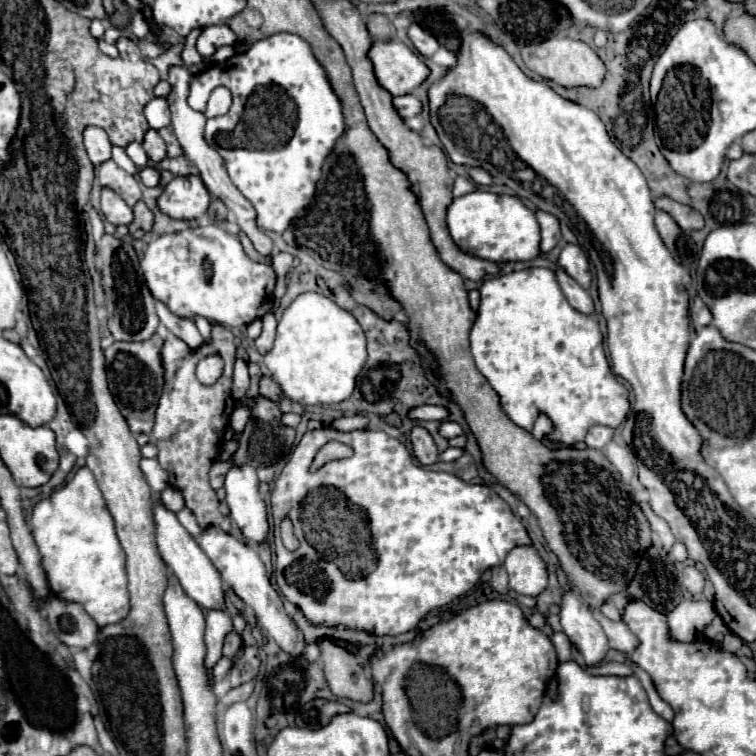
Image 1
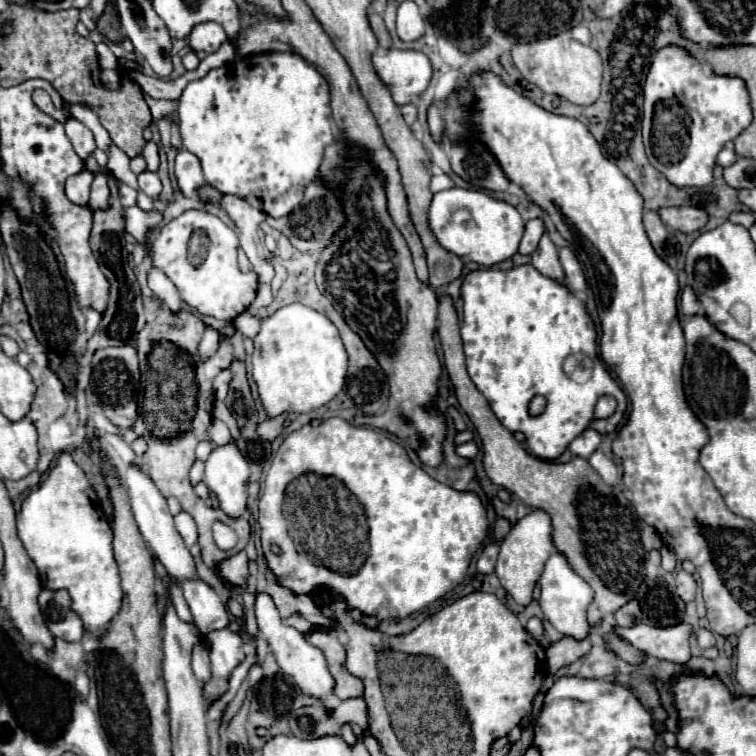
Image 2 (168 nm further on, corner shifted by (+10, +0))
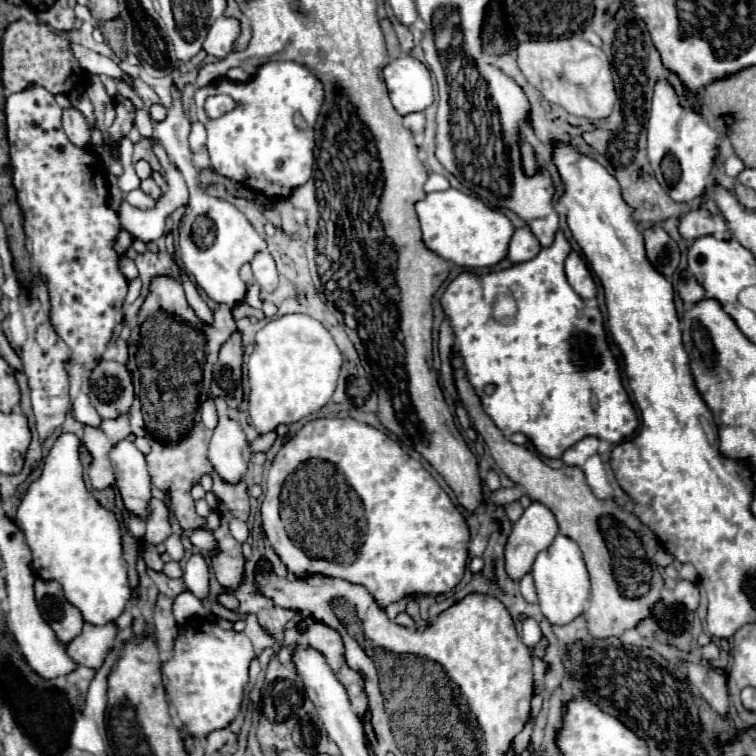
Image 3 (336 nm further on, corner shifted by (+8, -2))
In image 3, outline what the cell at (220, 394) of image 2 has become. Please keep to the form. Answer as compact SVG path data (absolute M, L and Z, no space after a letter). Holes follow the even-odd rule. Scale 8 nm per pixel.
M222 397L214 398L218 410L218 424L212 430L212 440L208 448L208 460L212 462L214 470L220 474L222 480L236 484L242 480L252 450L248 446L246 434L238 424L234 412L228 408Z

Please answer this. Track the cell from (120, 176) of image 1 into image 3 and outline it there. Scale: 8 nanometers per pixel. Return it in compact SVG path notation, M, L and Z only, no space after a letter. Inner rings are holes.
M138 188L138 190L128 192L128 194L126 194L126 200L128 200L132 206L140 208L140 210L150 210L150 208L154 208L154 206L156 206L156 200L154 200L154 198L150 198L148 194L144 194L140 188Z

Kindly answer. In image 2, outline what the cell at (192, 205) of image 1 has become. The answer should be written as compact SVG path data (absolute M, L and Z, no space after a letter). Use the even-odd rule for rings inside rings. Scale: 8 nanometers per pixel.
M182 150L176 156L176 168L174 168L174 176L176 176L176 184L180 188L180 192L186 198L192 198L196 194L196 190L206 184L204 176L202 176L202 168L200 168L200 160L196 160L196 156L192 156L192 152Z

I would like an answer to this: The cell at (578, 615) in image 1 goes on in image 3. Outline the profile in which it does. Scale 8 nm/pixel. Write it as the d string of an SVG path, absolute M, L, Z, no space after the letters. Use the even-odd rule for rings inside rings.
M558 534L554 542L536 556L534 566L532 566L532 576L534 576L538 604L542 608L542 614L552 624L568 624L578 614L584 612L584 604L590 598L590 580L588 580L588 572L582 560L582 552L572 538Z

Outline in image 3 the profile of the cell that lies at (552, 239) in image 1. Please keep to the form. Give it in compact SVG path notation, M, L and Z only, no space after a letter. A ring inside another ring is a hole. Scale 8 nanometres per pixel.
M524 226L514 232L506 258L512 264L520 264L520 262L534 258L534 254L538 254L538 250L540 250L540 242L534 238L534 234L530 234L530 228Z

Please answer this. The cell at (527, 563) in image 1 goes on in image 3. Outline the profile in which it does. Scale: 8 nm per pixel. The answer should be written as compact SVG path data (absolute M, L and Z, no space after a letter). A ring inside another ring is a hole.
M532 502L522 518L512 526L512 534L508 538L504 556L506 556L506 572L510 578L520 580L530 566L538 552L546 550L554 536L558 534L558 524L554 514L540 502Z

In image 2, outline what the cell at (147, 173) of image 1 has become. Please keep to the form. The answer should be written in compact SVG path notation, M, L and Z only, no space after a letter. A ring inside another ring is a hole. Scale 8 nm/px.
M144 170L142 174L138 174L138 186L140 190L144 190L150 198L156 198L162 190L162 184L160 184L160 178L156 172L148 172Z

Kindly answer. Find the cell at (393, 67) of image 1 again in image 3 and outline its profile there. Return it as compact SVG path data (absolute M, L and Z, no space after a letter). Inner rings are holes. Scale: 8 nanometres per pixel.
M400 56L384 68L390 102L400 116L424 112L434 102L434 88L428 68L410 56Z

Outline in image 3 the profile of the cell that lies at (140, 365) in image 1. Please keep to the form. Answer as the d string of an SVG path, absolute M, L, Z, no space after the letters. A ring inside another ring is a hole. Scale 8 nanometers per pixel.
M102 360L90 374L90 402L102 418L126 414L134 400L130 370L118 362Z

